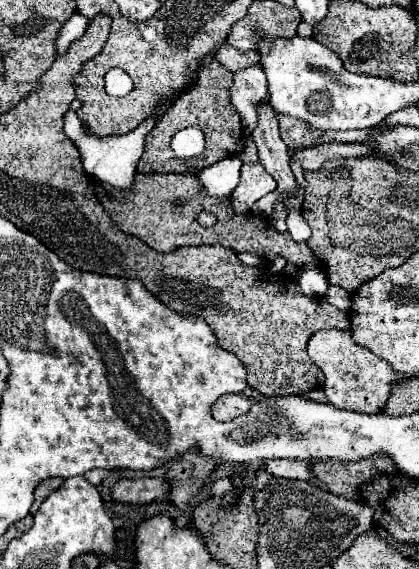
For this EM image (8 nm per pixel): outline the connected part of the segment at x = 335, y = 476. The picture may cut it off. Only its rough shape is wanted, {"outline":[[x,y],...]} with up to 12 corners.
{"outline":[[392,458],[318,460],[314,476],[332,494],[354,498],[374,474],[394,474]]}

